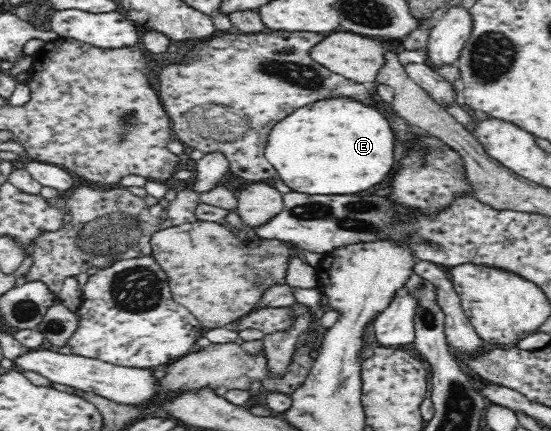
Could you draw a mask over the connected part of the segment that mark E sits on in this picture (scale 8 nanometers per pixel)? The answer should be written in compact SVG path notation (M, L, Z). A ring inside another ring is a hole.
M374 91L372 97L378 106L362 103L352 97L330 97L303 106L278 122L270 130L264 152L268 162L280 174L282 182L296 192L306 194L356 194L380 184L394 168L396 138L384 114L383 104L374 97Z

